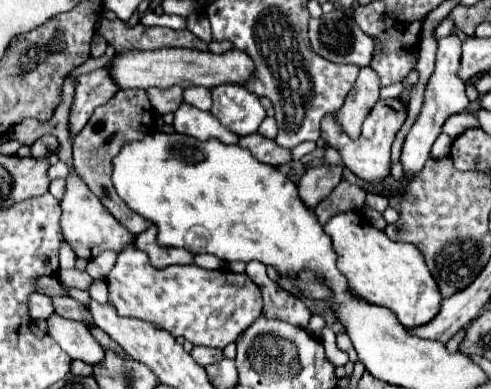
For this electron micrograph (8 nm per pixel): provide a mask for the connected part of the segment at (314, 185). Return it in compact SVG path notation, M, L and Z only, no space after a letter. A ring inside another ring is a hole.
M329 162L309 168L305 176L299 180L301 200L309 204L309 208L317 206L341 182L341 172L343 172L343 166L329 164Z

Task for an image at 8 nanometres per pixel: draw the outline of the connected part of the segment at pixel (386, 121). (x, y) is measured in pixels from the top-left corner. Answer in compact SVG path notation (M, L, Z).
M379 100L373 108L373 114L365 120L363 134L359 140L351 140L339 126L333 122L333 114L329 114L321 122L321 138L325 140L325 146L331 146L339 152L345 168L349 168L357 178L365 182L381 182L391 174L391 144L395 140L395 134L405 122L405 106L401 100Z

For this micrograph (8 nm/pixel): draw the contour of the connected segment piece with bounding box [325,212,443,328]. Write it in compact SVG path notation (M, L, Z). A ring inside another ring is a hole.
M345 212L345 214L333 216L325 224L325 232L333 240L333 248L337 252L337 268L349 280L349 288L353 290L353 294L357 294L359 298L365 298L367 302L389 308L405 328L425 326L437 316L443 298L441 298L437 282L433 280L433 276L429 274L429 268L425 266L423 254L413 244L389 240L381 230L369 226L365 218L361 216L361 212Z

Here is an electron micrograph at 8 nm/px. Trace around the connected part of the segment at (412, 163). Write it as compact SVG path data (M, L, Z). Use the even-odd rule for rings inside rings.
M449 34L437 42L435 70L429 78L421 112L409 130L401 152L401 162L407 176L417 176L421 172L421 166L425 166L425 162L431 158L429 154L431 146L441 134L441 126L447 122L447 118L451 118L453 114L461 114L469 108L469 98L465 96L465 82L459 78L459 60L461 60L461 40L457 38L457 34Z

